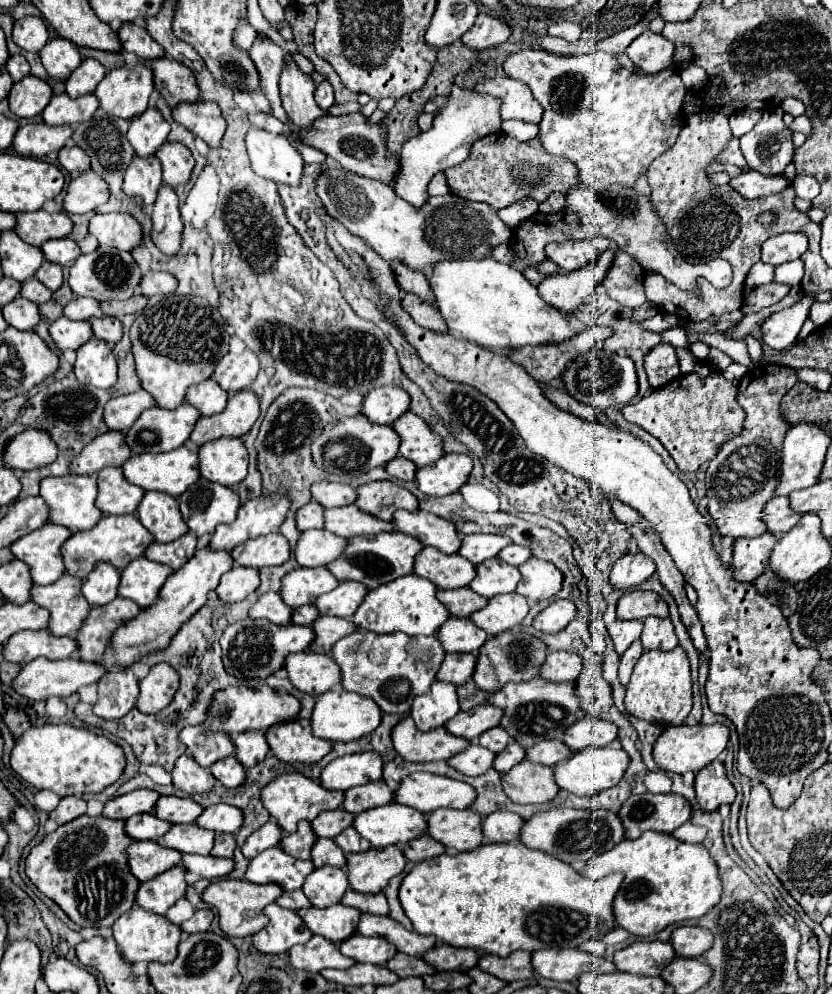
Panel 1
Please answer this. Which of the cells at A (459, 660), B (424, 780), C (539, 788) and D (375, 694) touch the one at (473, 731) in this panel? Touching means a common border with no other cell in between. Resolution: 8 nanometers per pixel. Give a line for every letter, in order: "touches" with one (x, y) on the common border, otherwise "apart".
A: apart
B: apart
C: apart
D: apart

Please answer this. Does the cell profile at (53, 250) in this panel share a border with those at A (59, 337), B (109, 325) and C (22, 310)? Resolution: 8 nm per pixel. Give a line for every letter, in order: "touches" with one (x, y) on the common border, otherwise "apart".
A: apart
B: apart
C: apart

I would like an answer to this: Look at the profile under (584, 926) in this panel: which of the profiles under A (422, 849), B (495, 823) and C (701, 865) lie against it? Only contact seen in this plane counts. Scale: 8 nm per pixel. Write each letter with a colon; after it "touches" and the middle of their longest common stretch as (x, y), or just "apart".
A: touches (430, 858)
B: touches (501, 842)
C: touches (614, 898)

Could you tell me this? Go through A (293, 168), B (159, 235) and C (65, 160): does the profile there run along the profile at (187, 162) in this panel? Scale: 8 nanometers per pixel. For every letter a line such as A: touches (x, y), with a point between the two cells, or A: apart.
A: apart
B: touches (169, 186)
C: apart

